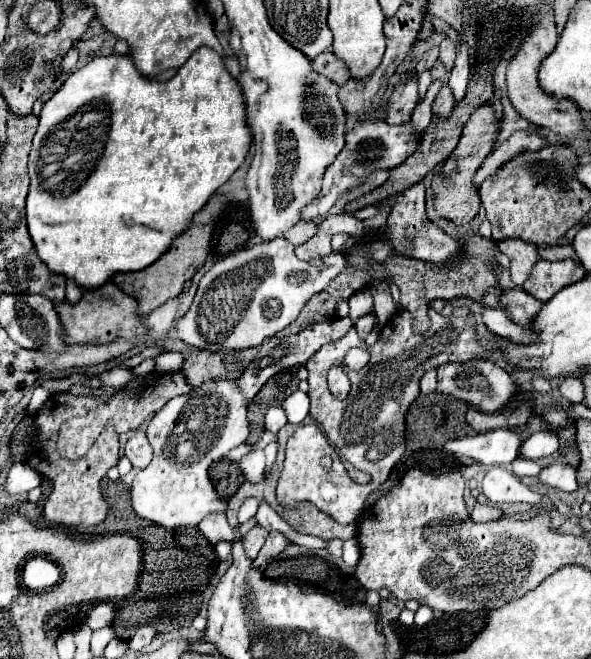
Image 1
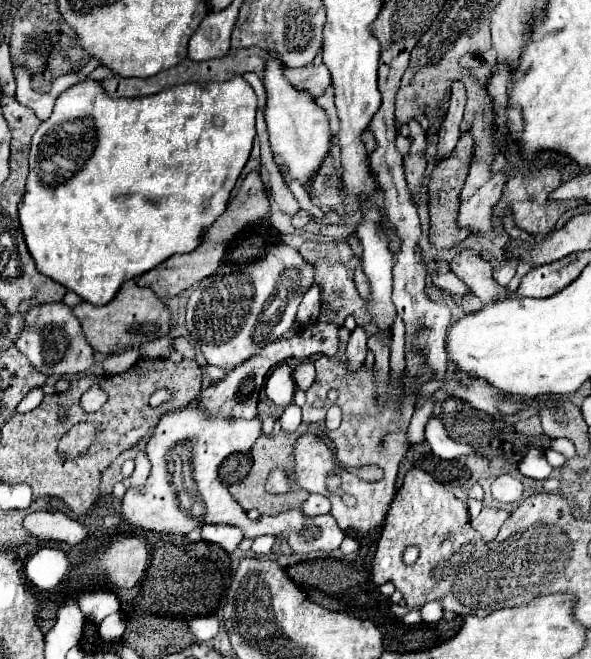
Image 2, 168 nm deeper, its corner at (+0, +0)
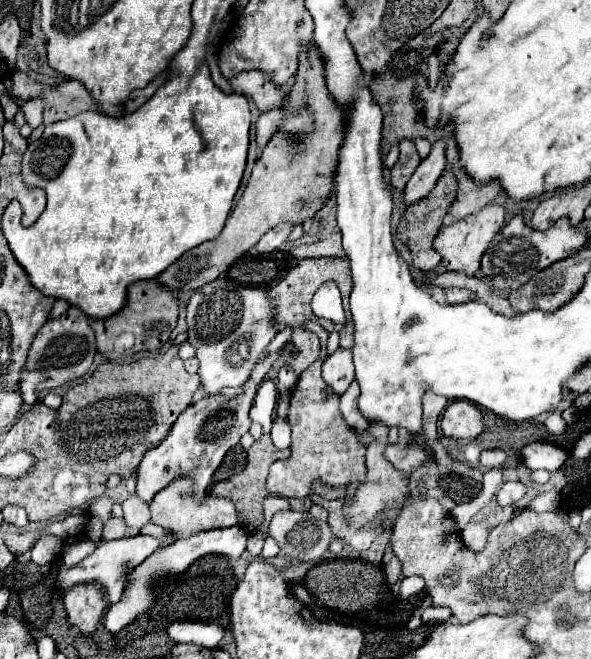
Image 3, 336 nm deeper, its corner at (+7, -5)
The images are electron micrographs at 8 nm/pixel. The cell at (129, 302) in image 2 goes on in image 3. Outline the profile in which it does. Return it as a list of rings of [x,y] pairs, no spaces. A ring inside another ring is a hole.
[[[157,279],[137,281],[129,285],[127,297],[129,299],[127,299],[125,309],[121,309],[117,315],[109,319],[99,319],[99,321],[91,319],[91,327],[97,335],[97,349],[103,357],[109,357],[111,361],[125,359],[139,351],[161,349],[169,341],[169,335],[177,325],[177,317],[179,317],[177,297],[171,289],[161,285]]]

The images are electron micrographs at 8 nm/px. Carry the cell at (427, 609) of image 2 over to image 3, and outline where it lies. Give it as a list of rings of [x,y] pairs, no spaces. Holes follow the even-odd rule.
[[[429,607],[423,611],[423,623],[427,625],[437,625],[443,621],[449,621],[453,617],[449,607]]]

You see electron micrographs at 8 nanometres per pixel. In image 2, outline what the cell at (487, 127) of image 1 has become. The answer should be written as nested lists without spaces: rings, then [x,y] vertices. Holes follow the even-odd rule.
[[[464,132],[454,152],[448,158],[442,158],[430,176],[430,184],[428,184],[428,200],[430,200],[428,208],[430,208],[430,226],[432,226],[430,242],[438,248],[450,248],[454,244],[460,244],[466,236],[470,236],[470,230],[458,224],[458,208],[460,208],[460,192],[462,192],[462,186],[472,162],[472,154],[474,154],[472,134]]]

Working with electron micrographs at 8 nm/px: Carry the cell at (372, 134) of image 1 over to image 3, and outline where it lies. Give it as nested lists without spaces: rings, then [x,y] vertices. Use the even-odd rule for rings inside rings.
[[[281,223],[281,225],[273,227],[271,231],[267,231],[267,233],[259,239],[259,243],[255,245],[253,255],[255,255],[255,257],[265,257],[265,255],[269,255],[271,251],[275,251],[275,249],[287,239],[287,235],[291,233],[291,229],[293,229],[291,223]]]

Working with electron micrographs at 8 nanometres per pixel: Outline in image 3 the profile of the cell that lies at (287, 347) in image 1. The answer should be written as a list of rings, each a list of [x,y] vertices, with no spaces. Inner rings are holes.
[[[277,351],[271,353],[265,361],[261,361],[253,369],[253,375],[245,383],[245,393],[243,395],[237,395],[237,397],[209,395],[209,397],[203,397],[201,401],[189,405],[179,415],[179,419],[175,421],[175,425],[169,431],[169,435],[165,437],[165,441],[161,441],[157,447],[149,449],[143,457],[143,461],[139,463],[137,491],[135,493],[141,501],[151,503],[153,497],[161,489],[165,489],[171,481],[175,481],[179,477],[193,477],[193,499],[197,503],[203,501],[203,497],[205,497],[205,493],[211,485],[211,477],[213,477],[215,469],[221,465],[225,453],[239,443],[243,433],[249,431],[249,425],[251,425],[249,407],[253,403],[253,397],[255,397],[255,391],[257,391],[259,383],[263,381],[265,373],[269,371],[269,367],[275,359],[277,359]]]

